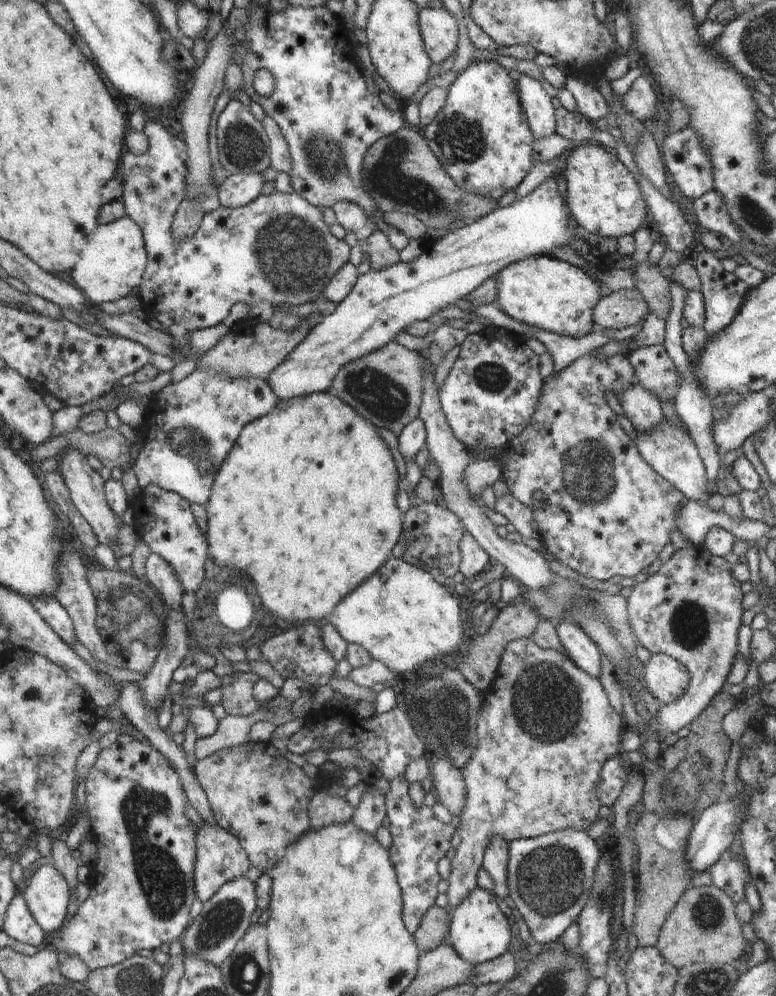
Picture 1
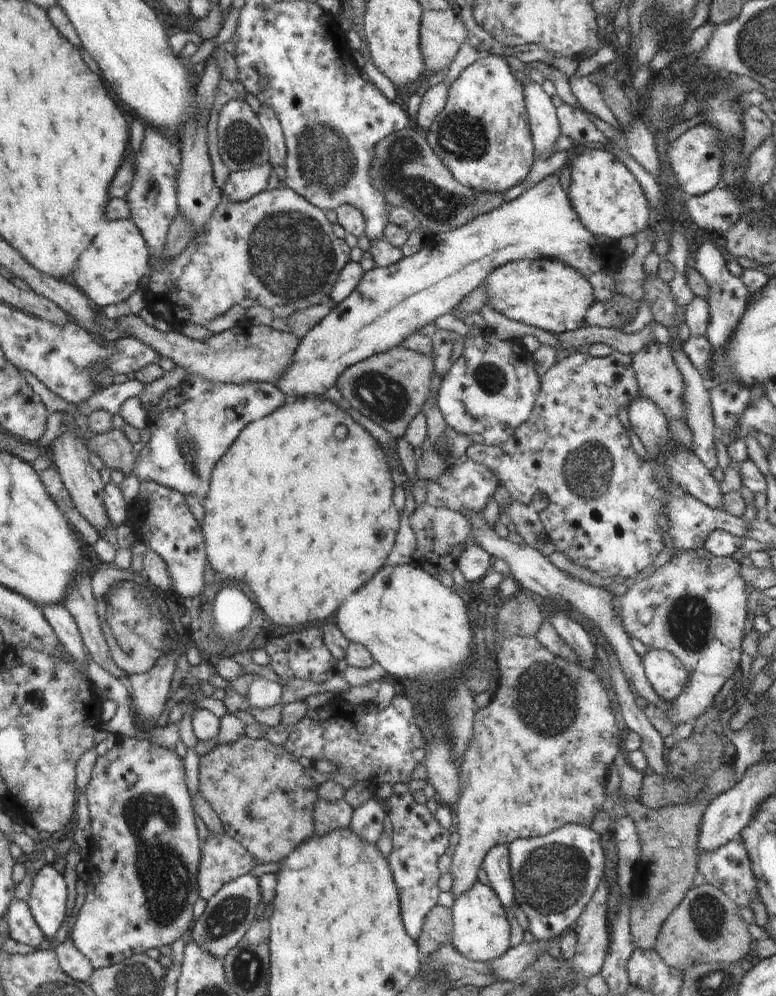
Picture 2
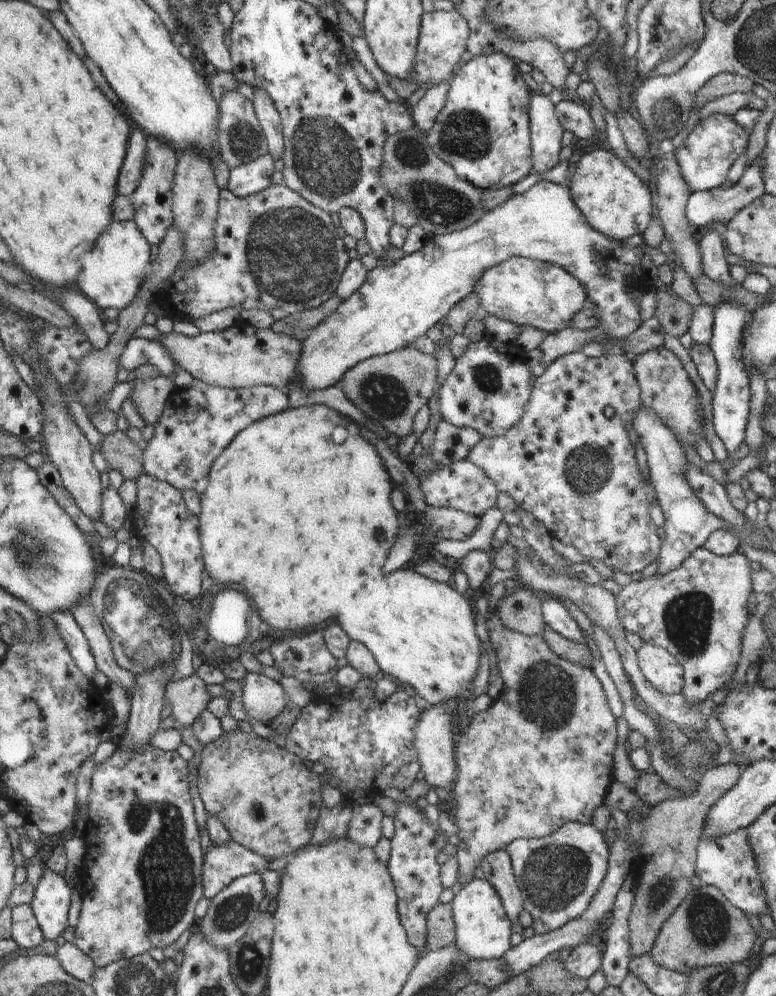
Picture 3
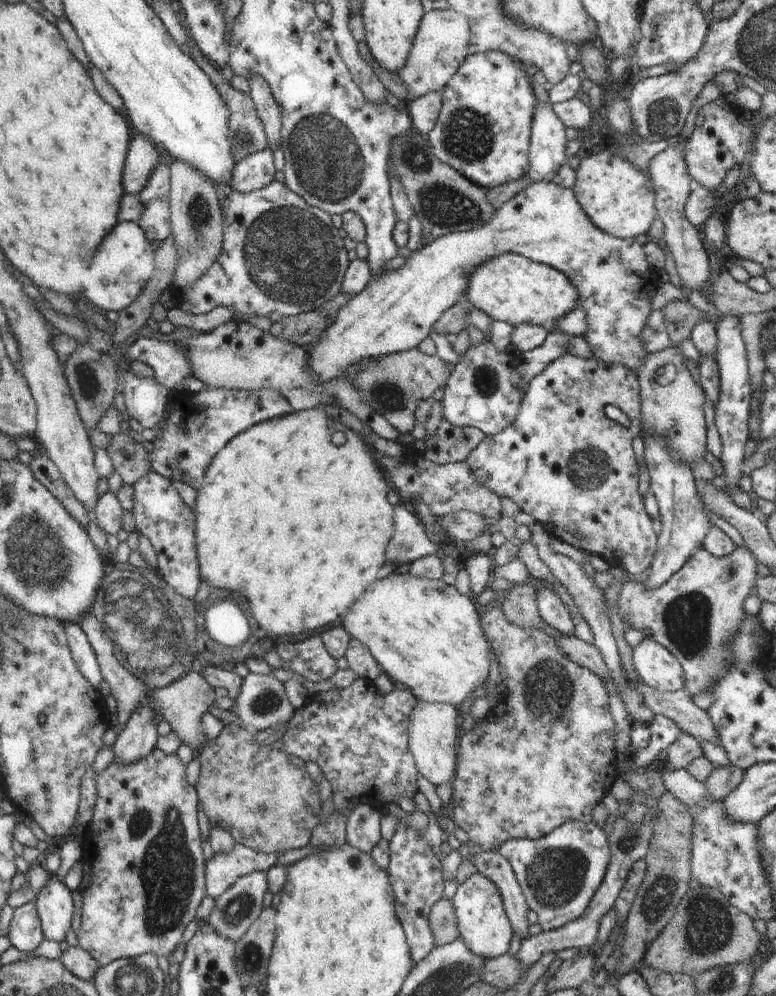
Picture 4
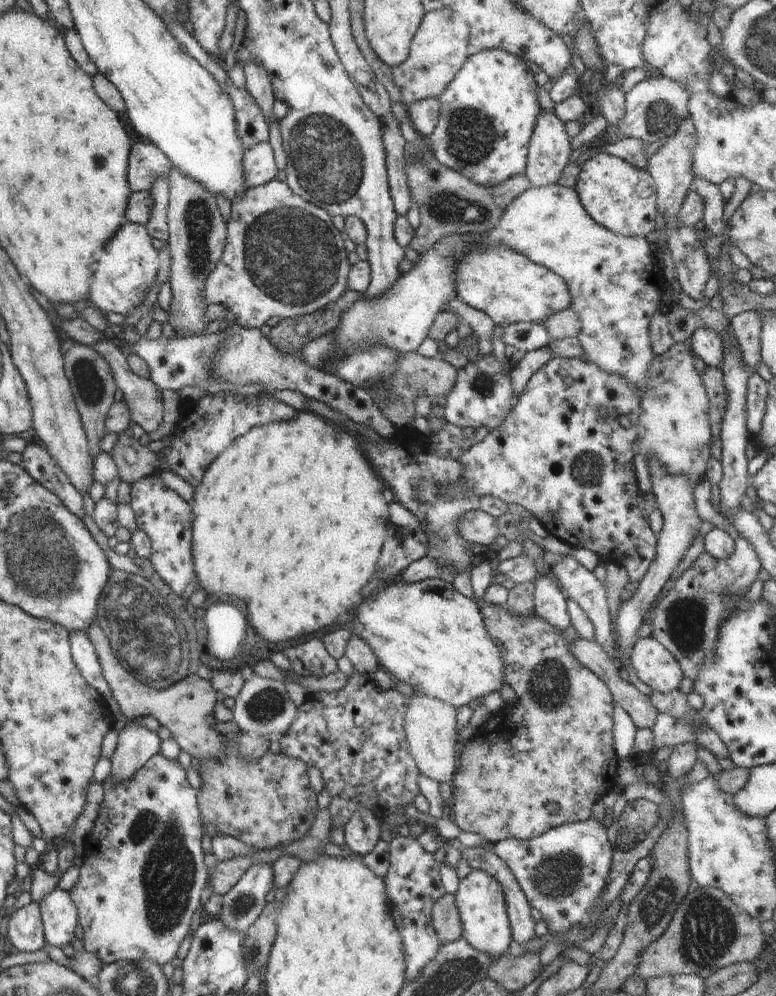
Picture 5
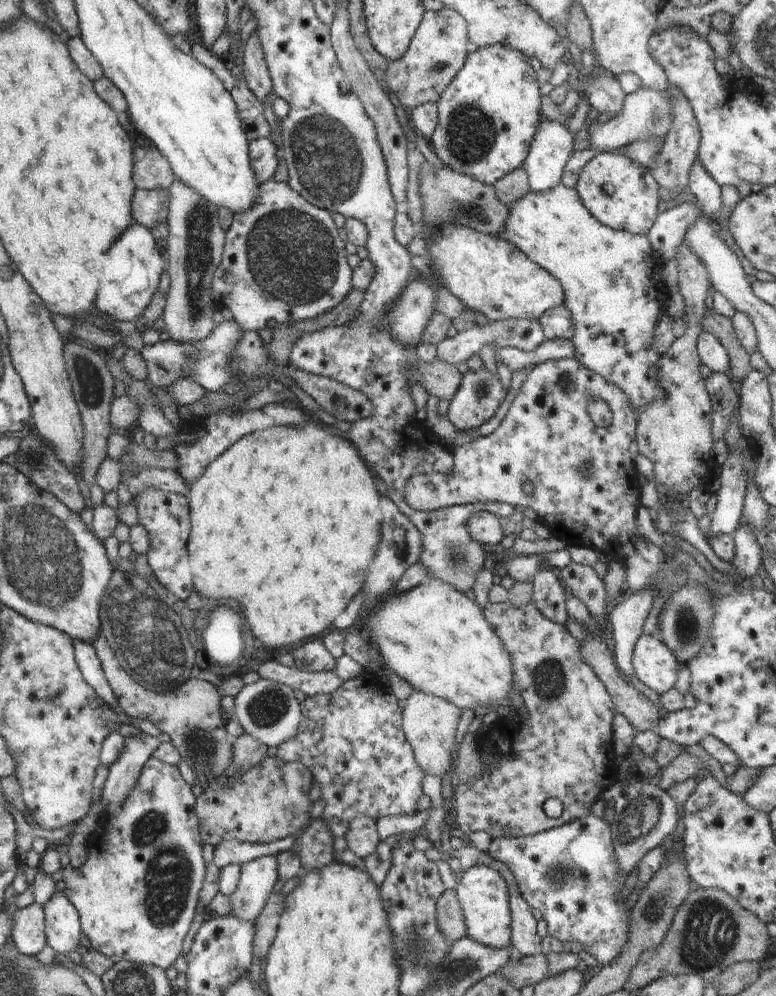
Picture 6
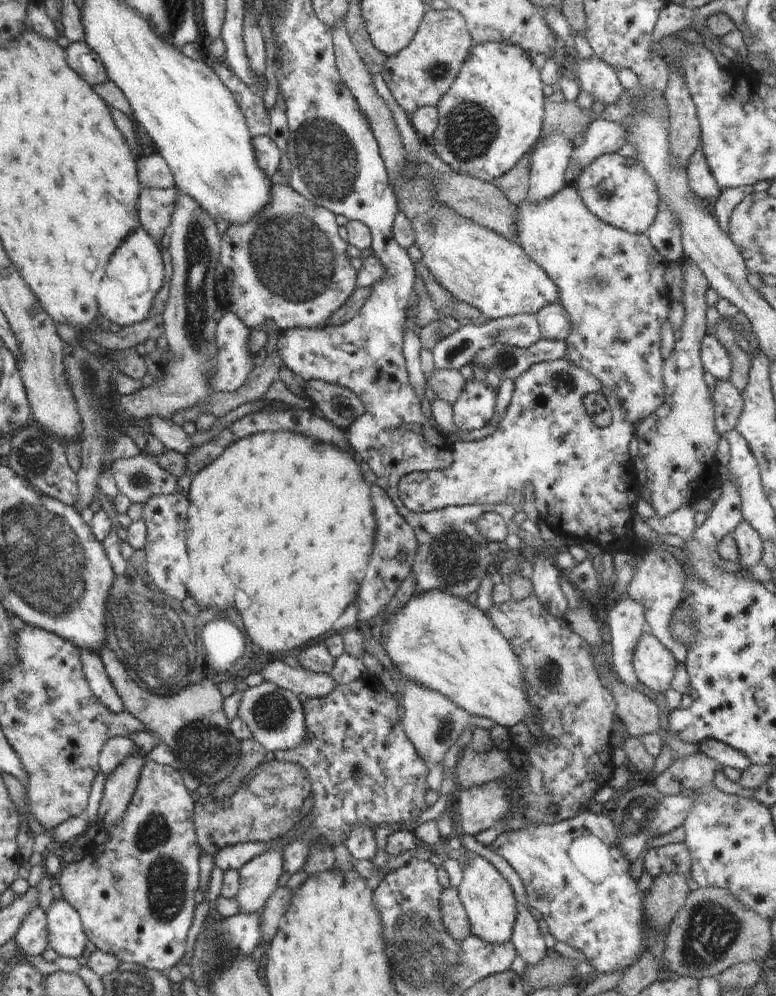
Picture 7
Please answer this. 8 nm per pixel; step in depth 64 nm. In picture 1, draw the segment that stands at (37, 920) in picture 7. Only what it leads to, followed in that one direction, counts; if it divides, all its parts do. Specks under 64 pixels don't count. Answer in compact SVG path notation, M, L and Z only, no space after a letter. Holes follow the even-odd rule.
M17 894L10 902L4 918L3 931L16 942L30 944L37 949L49 939L28 911L22 894Z

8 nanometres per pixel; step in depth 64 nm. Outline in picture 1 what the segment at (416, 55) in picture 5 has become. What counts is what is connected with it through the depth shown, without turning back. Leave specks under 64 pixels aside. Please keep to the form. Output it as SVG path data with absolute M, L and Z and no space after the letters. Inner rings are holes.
M446 7L420 8L419 30L424 50L435 68L442 65L458 49L459 28L456 16Z

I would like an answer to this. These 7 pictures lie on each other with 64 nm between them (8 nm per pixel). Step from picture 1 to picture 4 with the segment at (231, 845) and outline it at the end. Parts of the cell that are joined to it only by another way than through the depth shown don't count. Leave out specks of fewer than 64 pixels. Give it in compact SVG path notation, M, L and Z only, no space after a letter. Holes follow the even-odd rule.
M243 845L228 852L214 854L206 862L205 892L207 897L218 899L236 880L260 870L267 872L278 864L276 856L268 856Z

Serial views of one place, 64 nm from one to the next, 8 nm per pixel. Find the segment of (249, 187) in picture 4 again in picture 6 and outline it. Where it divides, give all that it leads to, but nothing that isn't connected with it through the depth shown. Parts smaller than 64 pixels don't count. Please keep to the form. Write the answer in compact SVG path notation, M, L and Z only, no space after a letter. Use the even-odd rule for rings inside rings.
M269 138L249 142L249 163L259 185L273 178L278 168L278 150Z

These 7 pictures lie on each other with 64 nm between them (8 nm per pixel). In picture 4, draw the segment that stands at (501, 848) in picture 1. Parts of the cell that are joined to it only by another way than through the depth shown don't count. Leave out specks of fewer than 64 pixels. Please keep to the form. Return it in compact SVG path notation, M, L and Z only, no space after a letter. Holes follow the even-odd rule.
M496 851L480 852L470 862L477 868L479 874L486 876L488 880L496 884L502 896L504 911L512 932L522 938L522 941L530 937L530 924L527 918L530 908L528 908L510 862Z

